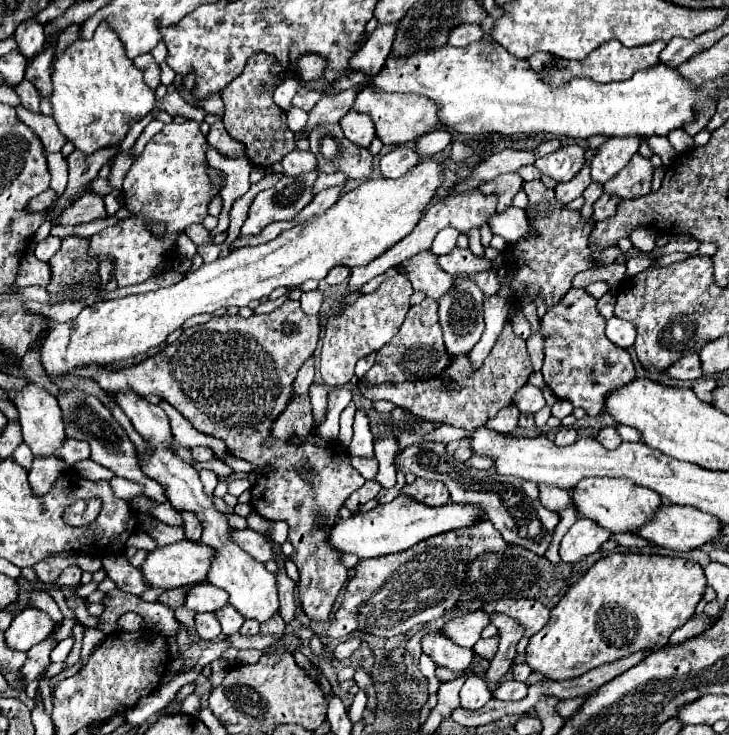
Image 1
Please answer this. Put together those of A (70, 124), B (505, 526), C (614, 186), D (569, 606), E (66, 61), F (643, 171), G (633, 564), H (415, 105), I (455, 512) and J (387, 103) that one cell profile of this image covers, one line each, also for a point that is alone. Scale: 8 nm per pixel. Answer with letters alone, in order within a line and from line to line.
A E
B
C F
D G
H J
I

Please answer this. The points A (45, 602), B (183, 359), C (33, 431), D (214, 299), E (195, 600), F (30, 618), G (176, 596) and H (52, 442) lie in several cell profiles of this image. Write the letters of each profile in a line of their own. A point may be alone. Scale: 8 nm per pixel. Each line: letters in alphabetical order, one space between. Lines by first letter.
A
B
C H
D
E
F
G

